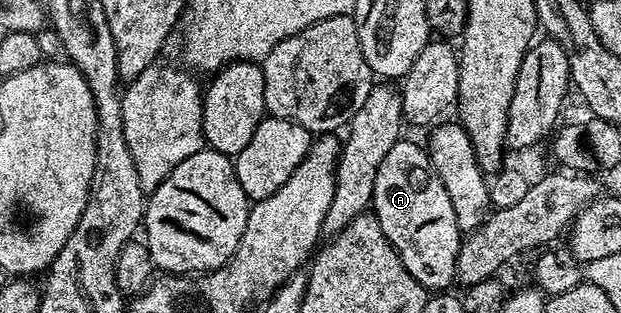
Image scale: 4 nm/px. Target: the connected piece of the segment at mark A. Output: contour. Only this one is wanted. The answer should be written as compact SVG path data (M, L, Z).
M399 141L390 149L378 167L370 207L378 225L382 225L382 233L386 233L390 245L398 253L402 265L406 265L414 281L418 281L432 293L439 293L456 283L456 262L460 252L462 232L454 217L454 205L450 205L450 196L446 194L446 188L442 186L438 173L434 173L428 152L421 144L419 147L416 143Z

